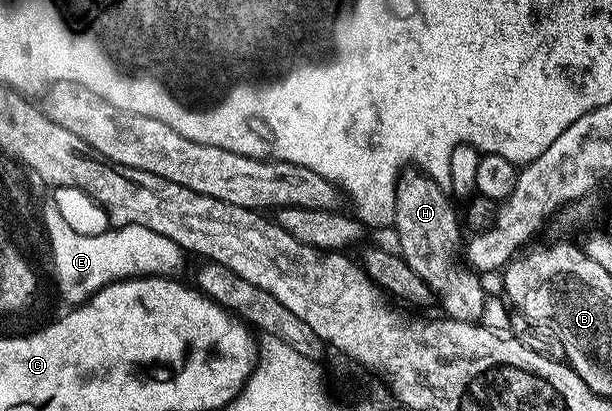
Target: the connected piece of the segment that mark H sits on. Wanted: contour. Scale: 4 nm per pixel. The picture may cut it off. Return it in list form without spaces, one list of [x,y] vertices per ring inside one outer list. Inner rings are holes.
[[[407,166],[401,171],[396,183],[395,193],[395,217],[393,218],[393,233],[397,235],[397,251],[407,265],[427,283],[429,288],[437,296],[439,305],[444,309],[442,311],[448,318],[461,320],[464,323],[478,322],[485,309],[485,295],[478,274],[472,273],[470,268],[457,255],[461,243],[461,217],[453,204],[452,198],[448,192],[438,185],[428,174],[419,170],[415,166]]]

